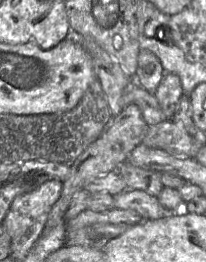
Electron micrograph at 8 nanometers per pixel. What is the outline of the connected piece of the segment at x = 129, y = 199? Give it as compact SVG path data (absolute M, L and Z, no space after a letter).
M130 190L114 195L114 208L134 210L144 220L157 220L170 214L159 202L158 198L141 190Z

